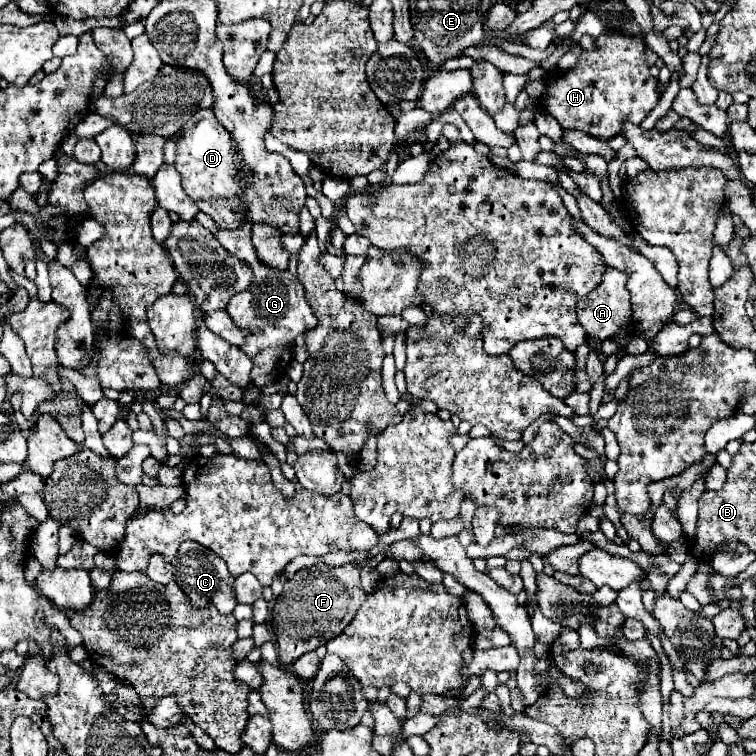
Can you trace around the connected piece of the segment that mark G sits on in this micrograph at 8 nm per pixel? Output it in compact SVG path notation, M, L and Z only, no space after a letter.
M244 223L244 227L236 229L236 231L224 231L220 229L216 233L216 239L220 241L220 245L224 245L224 249L244 261L248 267L252 267L252 285L244 291L238 293L230 299L226 311L230 313L230 317L234 319L234 323L242 325L246 331L246 341L240 345L240 349L252 357L254 367L252 367L252 383L256 387L268 385L272 383L272 379L276 379L278 375L282 375L290 361L292 361L292 343L298 335L302 335L304 331L312 329L318 325L316 315L312 313L312 309L306 303L304 297L304 287L298 281L298 277L294 277L290 271L280 271L280 269L270 269L266 267L258 255L256 249L252 245L252 231L250 231L250 223Z

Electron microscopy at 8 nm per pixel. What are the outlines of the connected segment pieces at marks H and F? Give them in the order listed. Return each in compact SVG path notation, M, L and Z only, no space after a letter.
M604 29L596 39L594 39L596 49L592 51L582 51L580 61L576 63L574 69L564 71L562 75L556 75L550 79L546 77L546 87L538 99L538 107L546 113L550 113L564 131L584 131L596 139L610 141L616 137L626 121L630 123L640 123L658 103L656 97L656 85L658 79L650 75L650 67L646 63L646 45L640 35L634 33L622 33L616 29Z
M316 563L302 567L292 579L284 583L284 591L274 599L272 607L272 629L276 635L280 663L292 665L300 655L316 651L320 645L326 645L328 639L340 635L364 599L366 593L360 587L358 563L346 563L342 567Z

